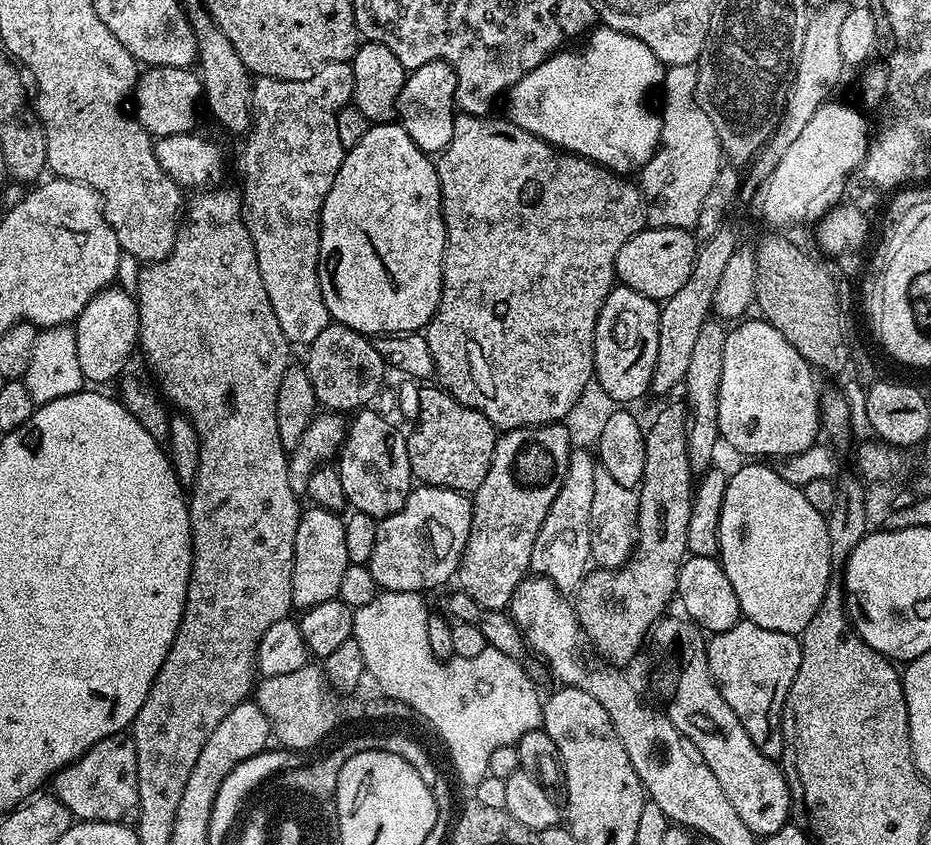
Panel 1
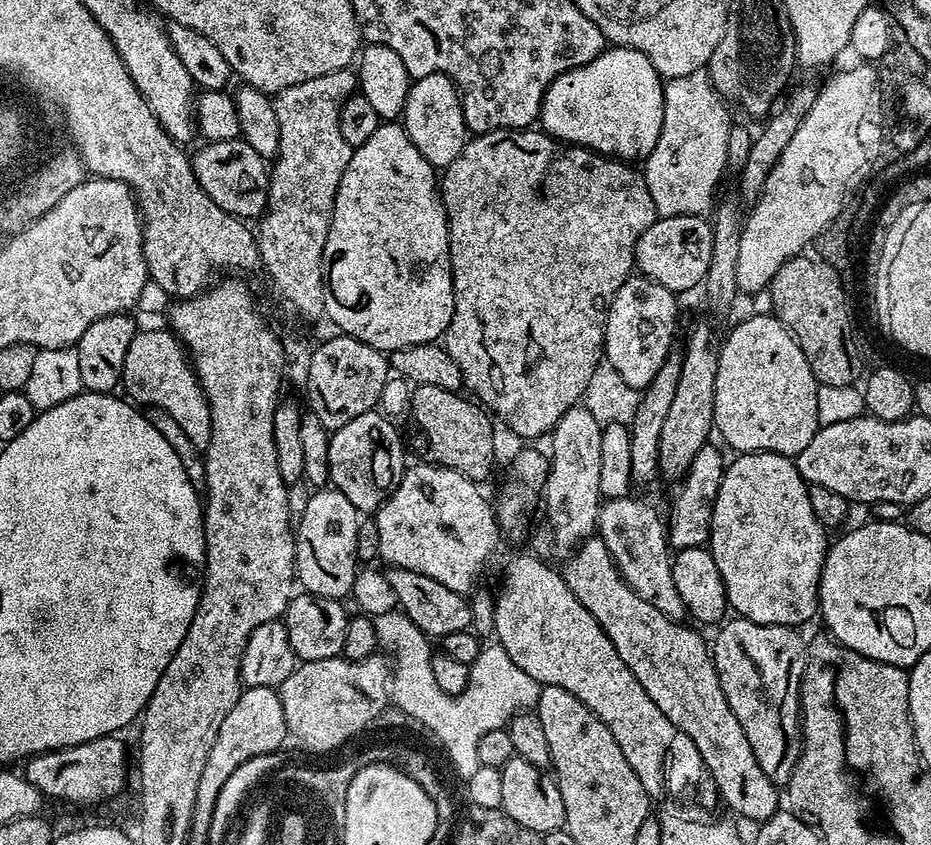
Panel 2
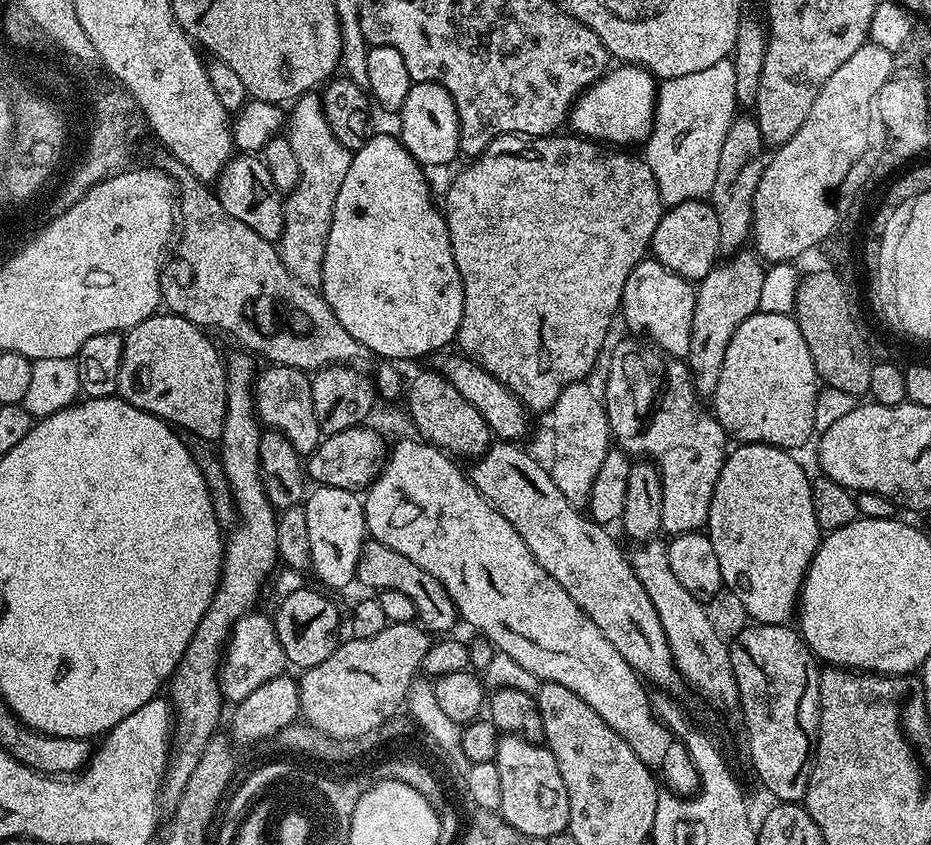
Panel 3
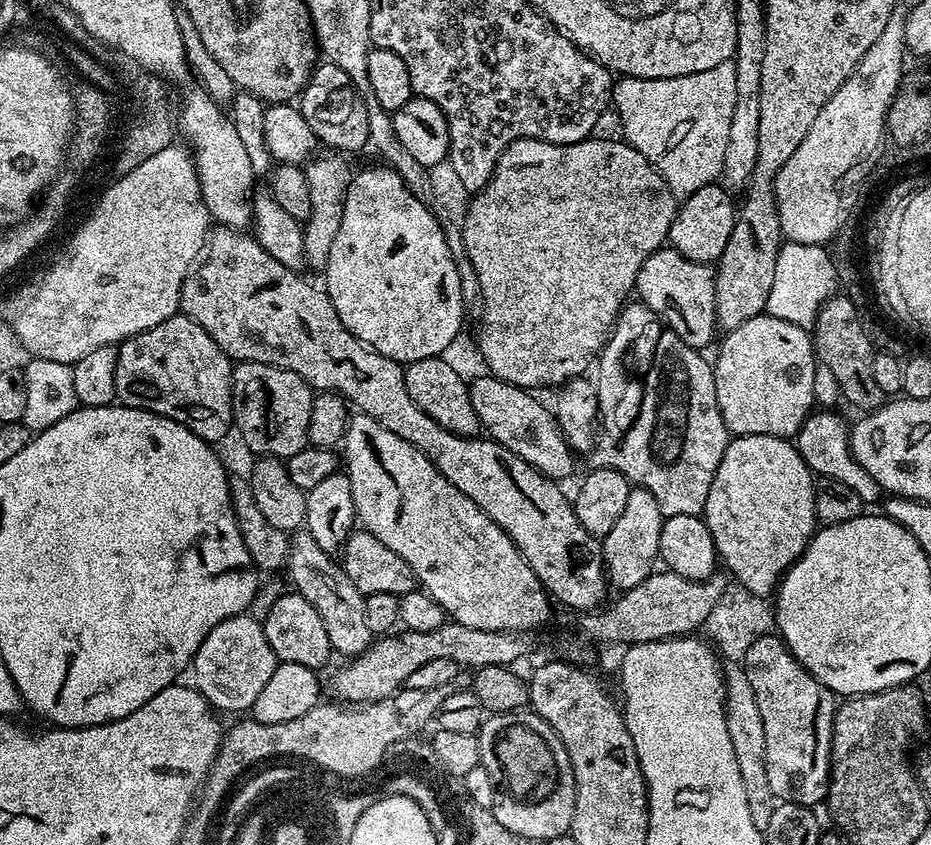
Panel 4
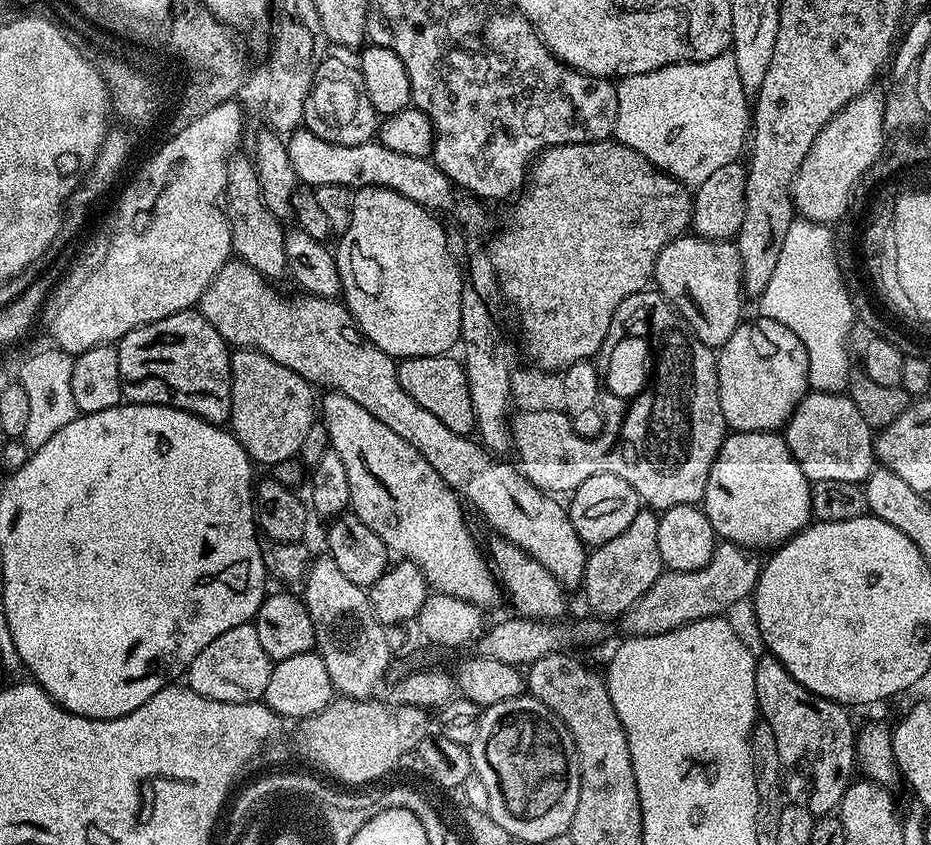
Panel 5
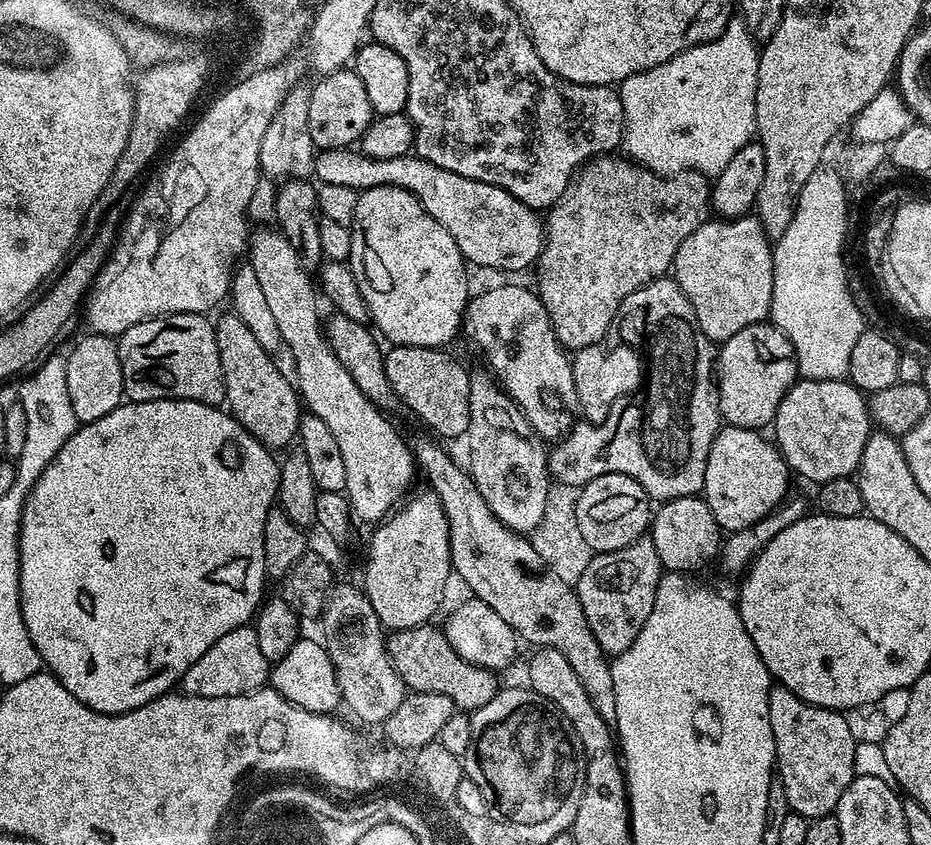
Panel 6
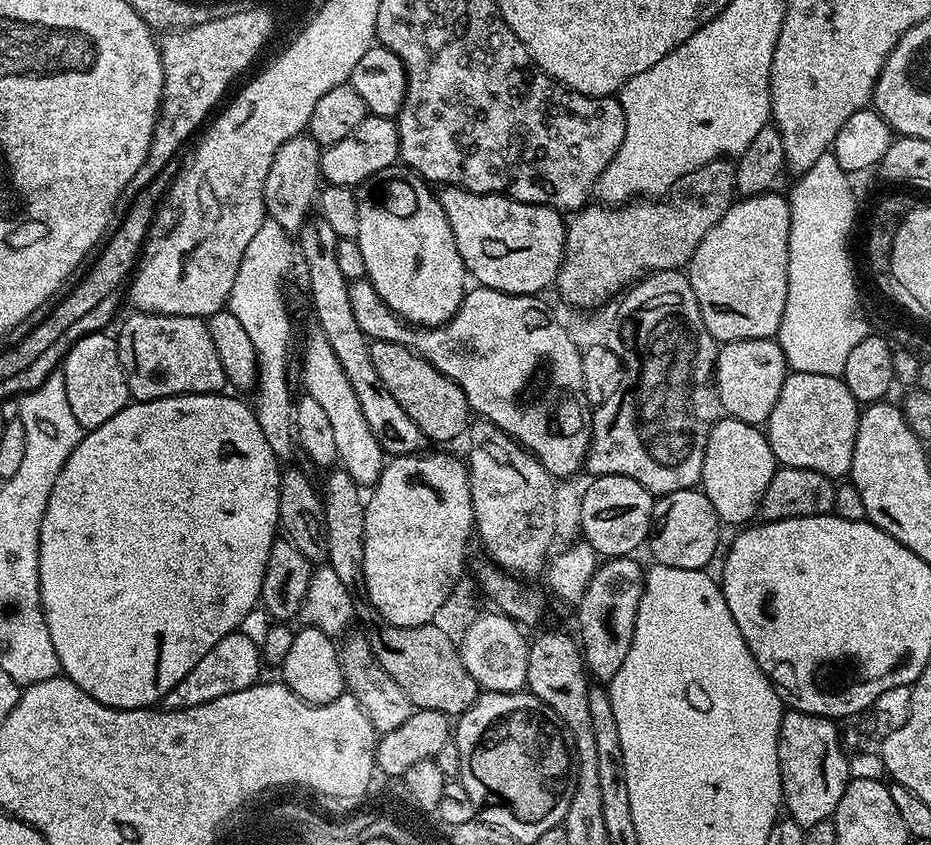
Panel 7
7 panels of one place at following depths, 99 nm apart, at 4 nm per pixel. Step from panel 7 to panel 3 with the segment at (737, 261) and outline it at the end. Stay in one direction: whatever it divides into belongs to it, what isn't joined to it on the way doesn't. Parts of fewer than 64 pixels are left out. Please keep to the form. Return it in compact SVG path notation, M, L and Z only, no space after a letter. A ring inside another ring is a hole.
M645 258L630 270L626 286L622 290L620 312L629 333L645 332L651 343L665 357L684 358L690 350L690 330L694 322L696 288L693 281L683 280L677 272L671 272L655 258Z

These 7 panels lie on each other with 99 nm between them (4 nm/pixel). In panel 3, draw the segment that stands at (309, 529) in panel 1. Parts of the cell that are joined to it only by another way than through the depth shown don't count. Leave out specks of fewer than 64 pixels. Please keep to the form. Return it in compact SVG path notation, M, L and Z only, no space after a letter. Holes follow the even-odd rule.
M316 486L313 489L302 504L306 510L306 523L310 526L310 566L313 571L316 570L325 589L344 588L356 579L358 554L368 536L364 501L350 488Z

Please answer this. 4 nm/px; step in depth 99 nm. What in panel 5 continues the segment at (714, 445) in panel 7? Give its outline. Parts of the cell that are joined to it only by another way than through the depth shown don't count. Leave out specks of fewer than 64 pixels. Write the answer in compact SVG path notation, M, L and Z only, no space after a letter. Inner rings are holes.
M733 431L731 434L725 435L722 446L718 450L718 454L714 458L714 466L710 466L710 478L706 478L706 494L702 501L704 513L708 515L710 526L716 531L717 537L721 541L729 544L741 544L743 548L751 548L753 550L761 550L760 548L775 549L791 538L797 536L804 528L807 528L813 519L811 508L811 492L812 484L806 478L806 474L802 474L802 466L798 466L798 462L790 454L788 444L784 441L783 435L776 432L738 432Z

